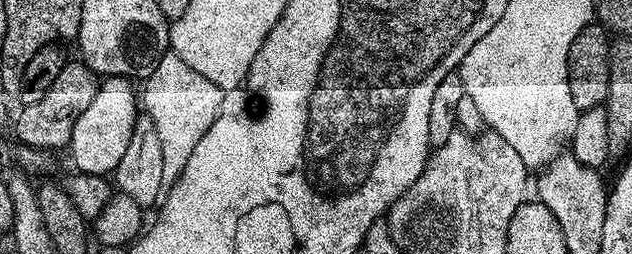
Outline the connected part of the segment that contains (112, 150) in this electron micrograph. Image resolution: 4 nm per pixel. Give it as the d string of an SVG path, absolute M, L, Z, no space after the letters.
M106 76L98 87L97 95L92 104L81 113L73 127L73 137L68 143L68 152L80 174L102 175L112 174L121 163L126 152L133 129L139 116L139 99L134 84L119 76Z

